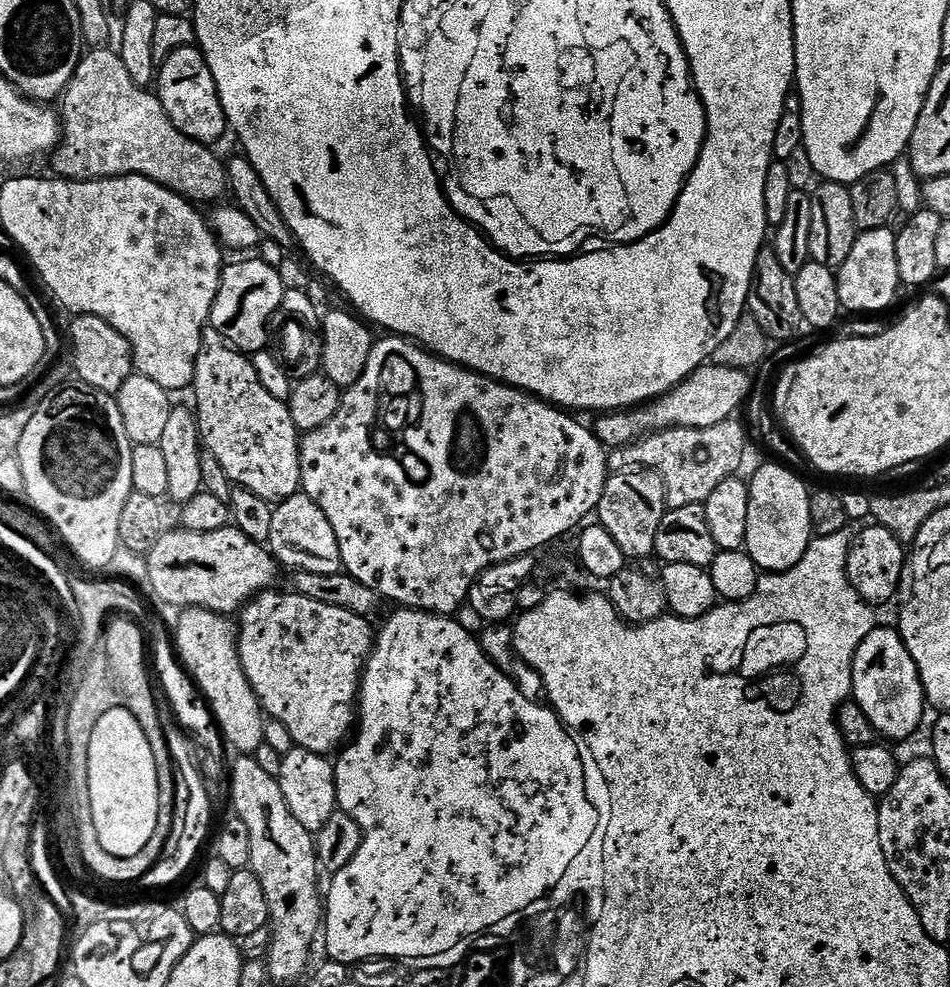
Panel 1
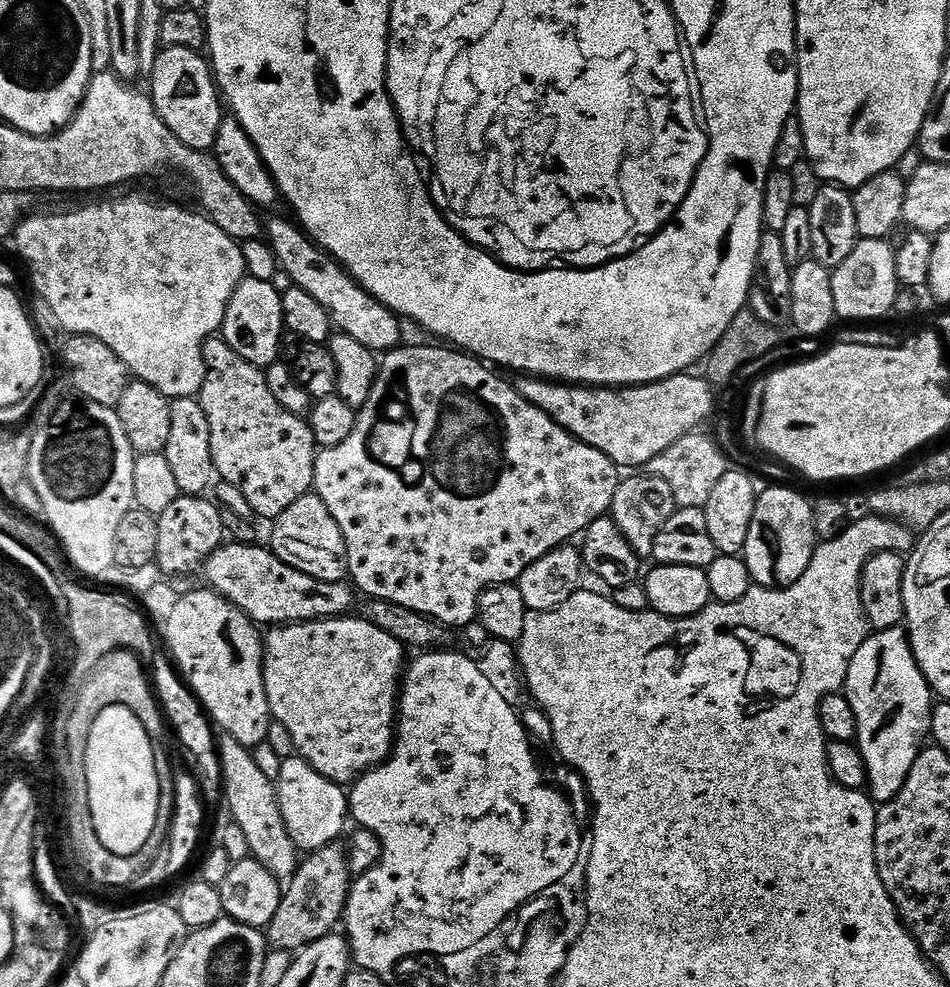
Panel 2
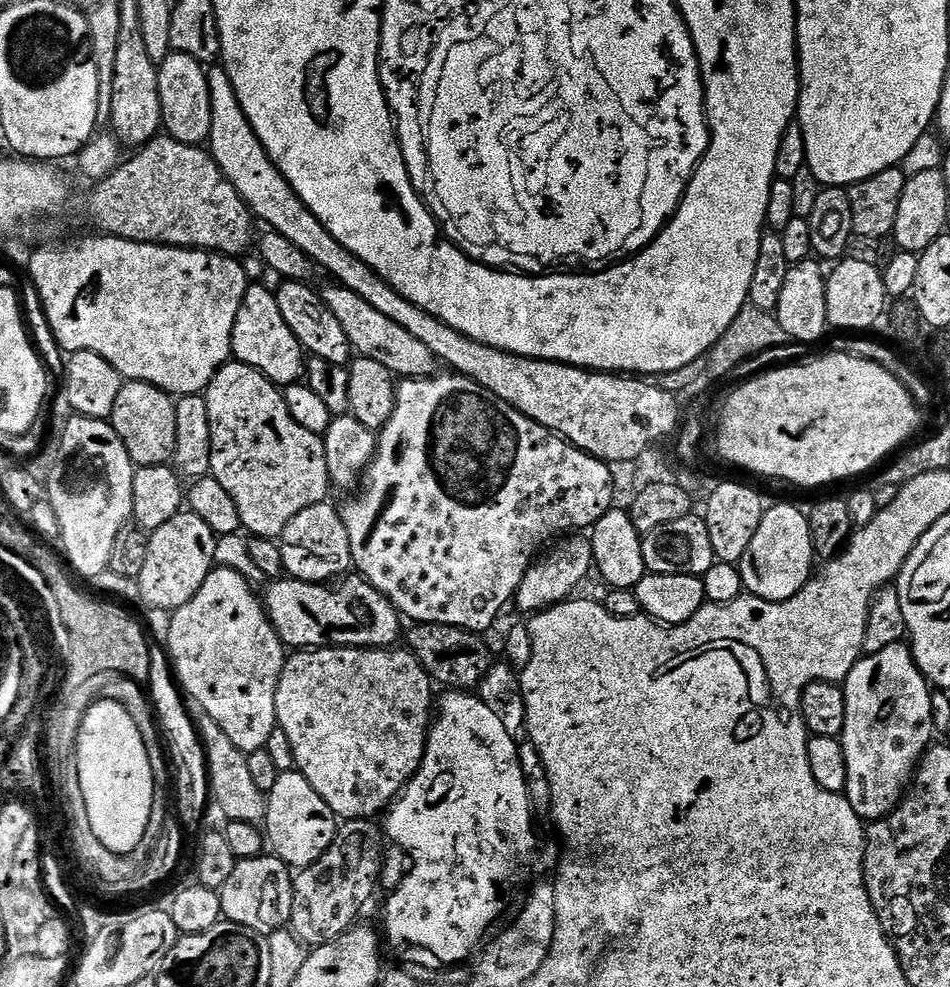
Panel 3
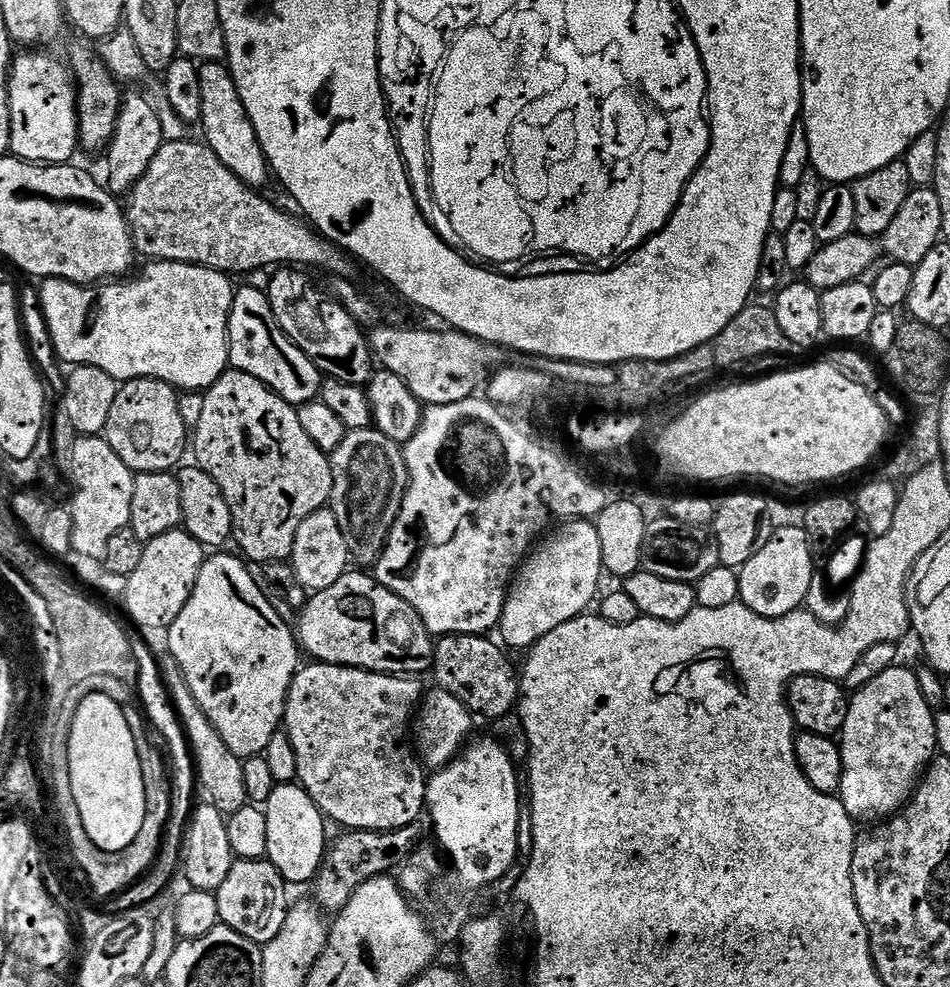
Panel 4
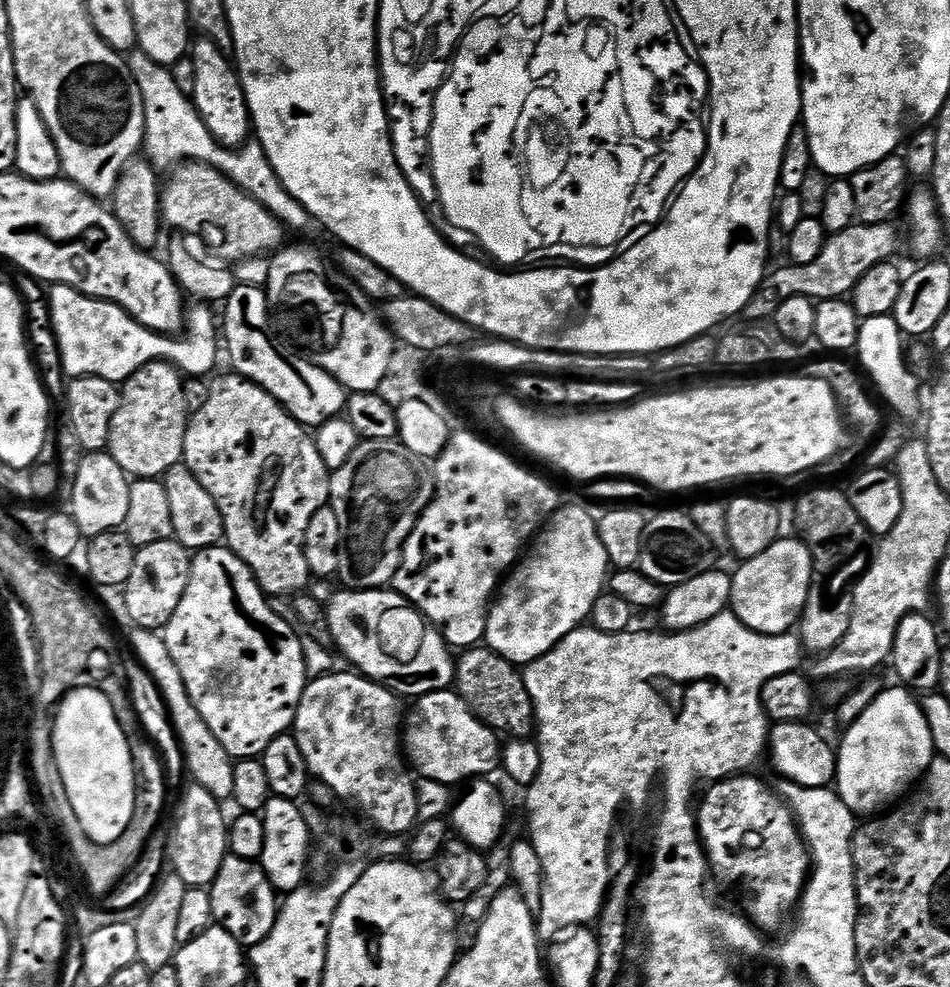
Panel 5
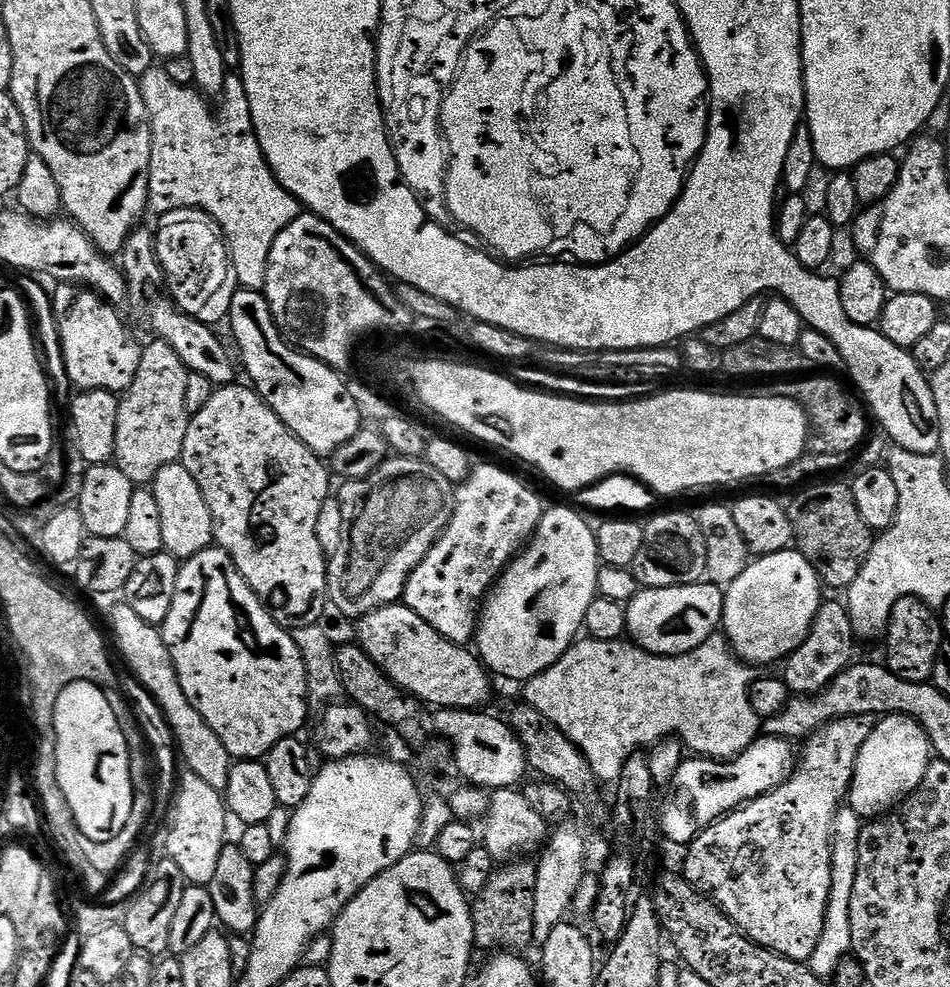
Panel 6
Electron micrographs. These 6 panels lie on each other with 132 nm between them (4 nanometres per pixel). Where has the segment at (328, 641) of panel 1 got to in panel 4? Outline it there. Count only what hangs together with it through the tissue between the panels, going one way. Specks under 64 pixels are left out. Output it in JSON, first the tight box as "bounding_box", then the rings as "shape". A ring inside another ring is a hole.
{"bounding_box":[283,662,428,832],"shape":[[[308,662],[292,680],[284,707],[283,731],[288,733],[298,757],[300,787],[310,794],[329,821],[357,832],[393,832],[409,828],[426,812],[428,780],[410,743],[410,725],[422,699],[419,679],[367,672],[337,664]]]}

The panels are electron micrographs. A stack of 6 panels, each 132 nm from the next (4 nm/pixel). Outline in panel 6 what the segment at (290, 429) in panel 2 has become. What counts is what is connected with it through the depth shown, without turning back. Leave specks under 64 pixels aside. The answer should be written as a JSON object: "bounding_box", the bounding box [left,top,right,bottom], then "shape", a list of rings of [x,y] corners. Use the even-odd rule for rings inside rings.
{"bounding_box":[182,382,330,630],"shape":[[[233,382],[227,386],[217,387],[215,391],[213,391],[210,402],[206,402],[206,406],[202,406],[202,410],[198,410],[191,419],[189,419],[182,463],[186,466],[186,470],[190,470],[190,474],[194,474],[194,478],[202,490],[202,498],[206,498],[206,506],[210,506],[215,543],[230,554],[230,558],[236,564],[236,569],[240,571],[242,578],[248,583],[248,587],[252,589],[253,597],[255,597],[257,601],[260,599],[261,602],[268,607],[268,609],[266,609],[267,615],[270,616],[279,627],[289,630],[298,627],[319,625],[321,621],[324,620],[322,619],[324,616],[324,607],[327,609],[330,604],[330,597],[328,595],[328,578],[330,575],[328,563],[330,563],[330,560],[319,544],[318,531],[316,530],[319,512],[330,496],[330,490],[328,490],[328,476],[330,477],[329,465],[325,463],[321,457],[317,456],[316,453],[309,450],[309,448],[280,421],[278,414],[274,414],[274,410],[270,410],[270,406],[256,393],[255,388],[251,386],[245,386],[245,388],[243,388],[240,382]]]}

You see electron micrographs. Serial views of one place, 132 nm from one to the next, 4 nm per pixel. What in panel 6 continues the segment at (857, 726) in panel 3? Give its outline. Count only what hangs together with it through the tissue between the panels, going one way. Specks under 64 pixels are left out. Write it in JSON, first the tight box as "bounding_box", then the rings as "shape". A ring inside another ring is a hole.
{"bounding_box":[847,715,933,822],"shape":[[[881,715],[876,720],[874,730],[866,738],[866,742],[862,742],[862,746],[858,750],[852,784],[848,787],[847,807],[853,808],[864,822],[887,816],[897,804],[903,802],[919,786],[933,759],[932,744],[922,725],[909,716]]]}

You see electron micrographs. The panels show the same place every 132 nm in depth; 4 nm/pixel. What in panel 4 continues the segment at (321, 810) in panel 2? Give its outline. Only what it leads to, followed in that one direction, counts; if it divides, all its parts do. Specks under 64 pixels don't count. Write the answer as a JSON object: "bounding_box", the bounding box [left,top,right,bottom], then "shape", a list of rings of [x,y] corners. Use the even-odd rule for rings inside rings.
{"bounding_box":[264,783,329,885],"shape":[[[299,783],[278,784],[274,794],[270,794],[264,813],[268,847],[266,859],[276,867],[278,874],[282,874],[282,878],[289,885],[304,884],[307,880],[308,883],[315,881],[316,875],[320,873],[320,863],[324,861],[329,840],[324,833],[326,817],[312,801],[310,794],[306,794],[306,790]]]}

